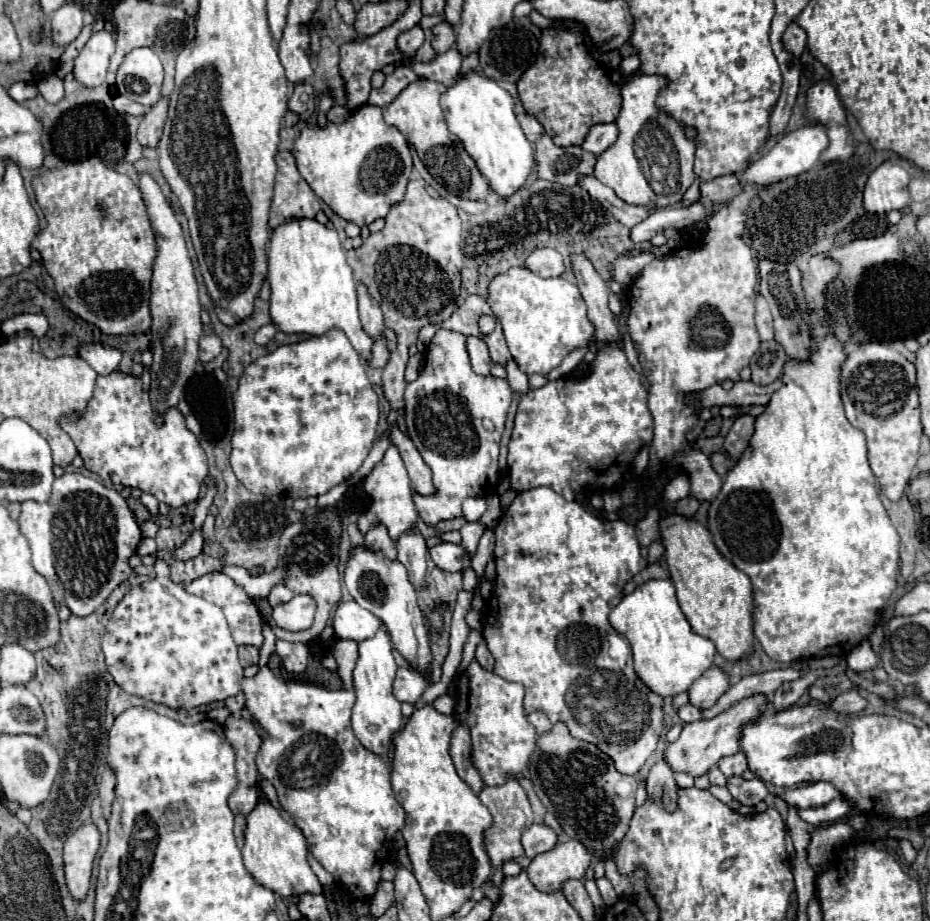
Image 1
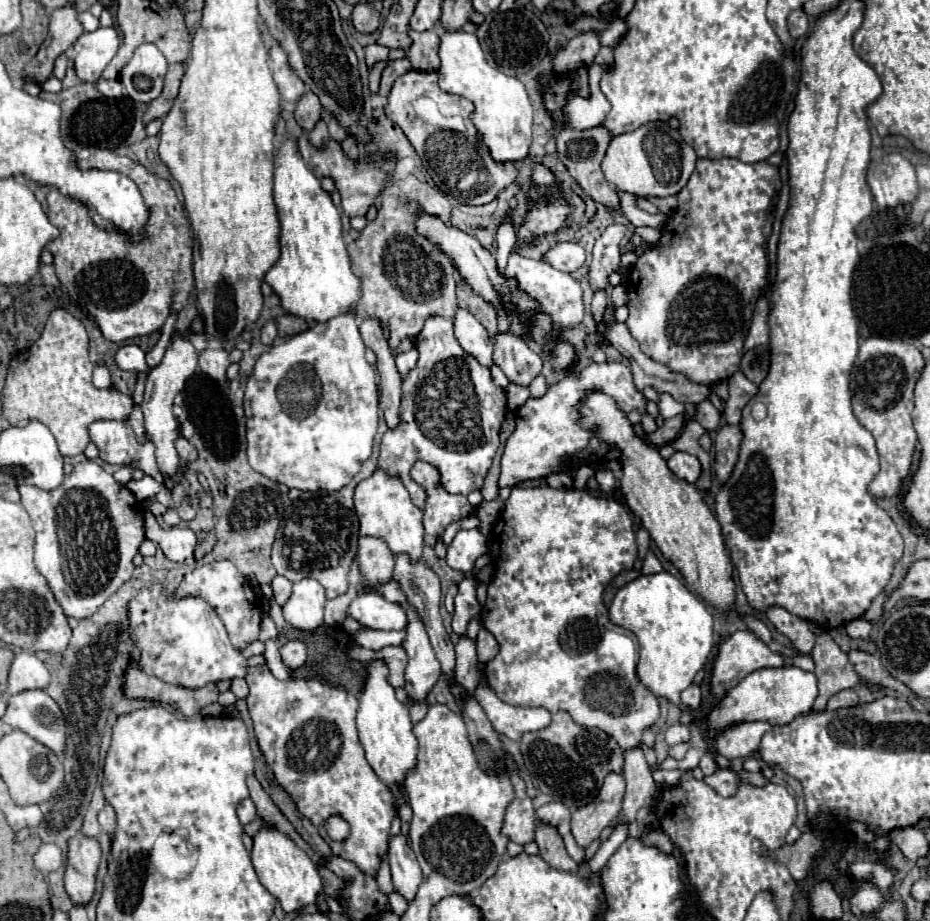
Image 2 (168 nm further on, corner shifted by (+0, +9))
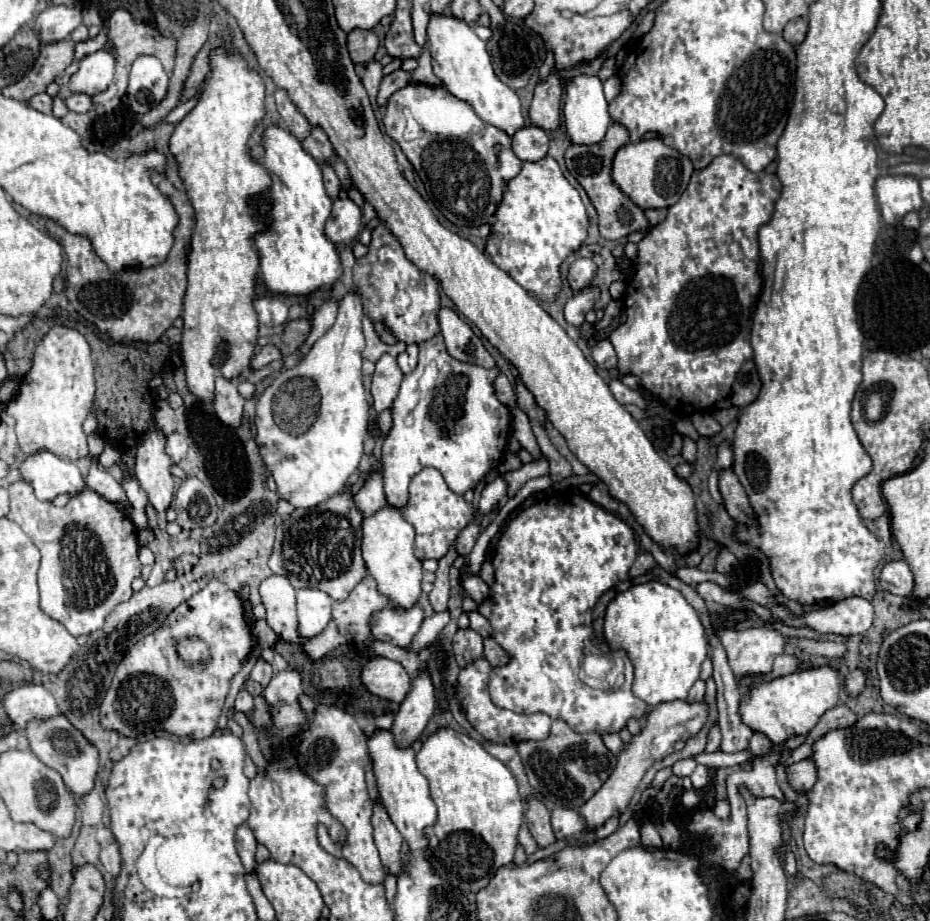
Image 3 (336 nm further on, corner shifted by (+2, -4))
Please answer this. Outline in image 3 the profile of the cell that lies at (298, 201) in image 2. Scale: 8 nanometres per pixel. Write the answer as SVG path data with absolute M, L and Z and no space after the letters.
M276 124L264 130L262 140L262 164L268 170L272 184L262 196L250 198L254 206L258 200L268 200L272 204L266 214L266 230L254 236L254 244L260 256L260 276L272 294L308 296L326 288L326 284L336 284L342 274L338 250L324 234L324 224L330 216L332 200L324 190L320 164L308 152L304 152L300 140Z

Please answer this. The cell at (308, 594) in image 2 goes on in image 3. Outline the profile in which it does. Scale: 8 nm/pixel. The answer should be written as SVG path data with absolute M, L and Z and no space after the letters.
M314 588L298 590L298 630L300 636L316 636L320 634L330 622L332 598Z

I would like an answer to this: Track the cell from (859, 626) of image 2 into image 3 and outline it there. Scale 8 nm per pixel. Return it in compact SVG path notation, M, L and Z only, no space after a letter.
M892 560L892 562L886 562L884 568L880 570L878 584L886 592L892 592L898 596L910 596L914 580L912 580L912 572L906 562Z

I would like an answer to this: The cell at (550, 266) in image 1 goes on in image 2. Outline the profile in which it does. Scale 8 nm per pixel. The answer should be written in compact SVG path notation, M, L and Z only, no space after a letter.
M558 243L544 253L542 261L546 261L558 271L572 273L584 263L584 249L578 243Z

